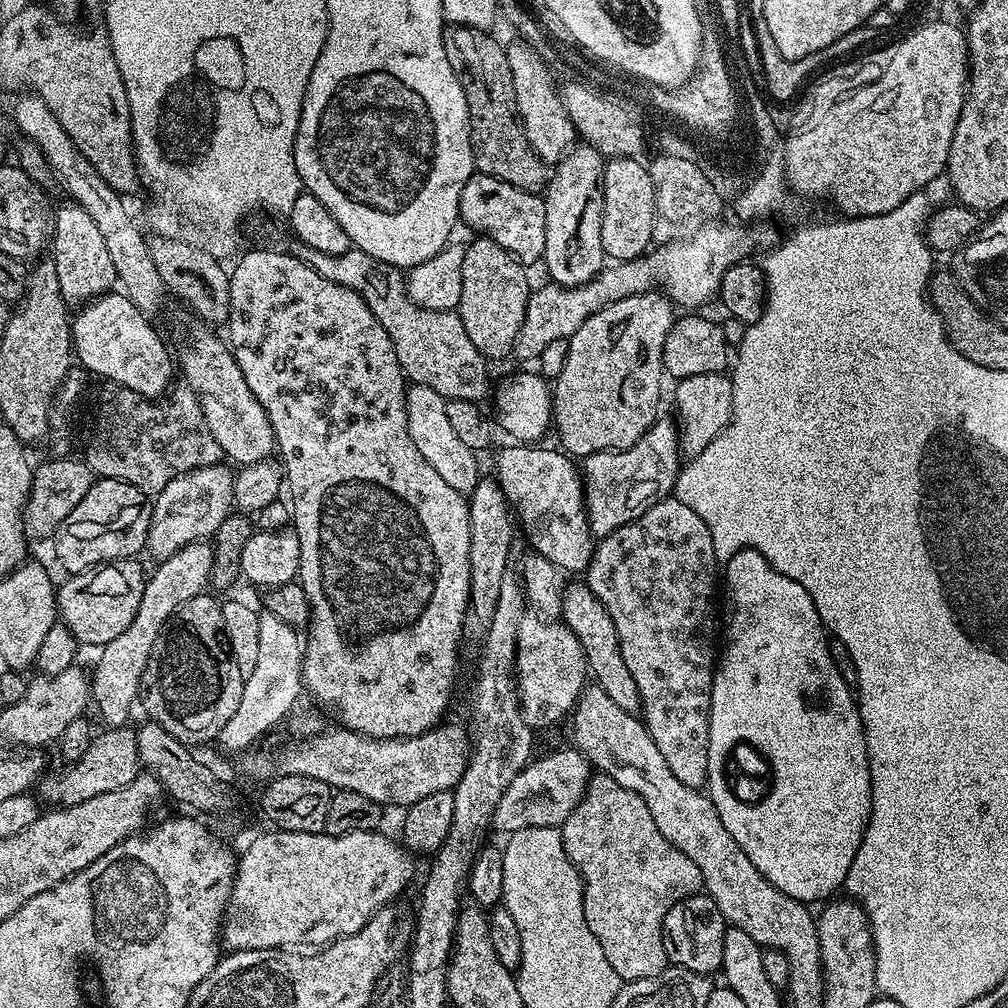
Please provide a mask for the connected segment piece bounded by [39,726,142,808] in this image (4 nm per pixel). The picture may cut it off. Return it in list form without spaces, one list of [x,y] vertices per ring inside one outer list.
[[[105,727],[104,733],[93,735],[90,746],[82,758],[71,765],[69,772],[49,771],[43,777],[39,795],[49,800],[49,805],[69,808],[78,802],[86,802],[86,798],[98,798],[98,794],[110,794],[110,790],[118,790],[126,786],[141,771],[142,765],[138,754],[136,733],[131,727]]]

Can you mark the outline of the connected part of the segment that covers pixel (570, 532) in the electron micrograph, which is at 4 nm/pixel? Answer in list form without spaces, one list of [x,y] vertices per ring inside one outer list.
[[[514,447],[518,448],[504,448],[497,454],[494,476],[514,509],[519,527],[520,524],[524,527],[532,543],[531,551],[537,556],[545,556],[565,573],[583,573],[592,560],[594,537],[588,529],[588,509],[584,506],[581,469],[577,465],[575,468],[572,465],[575,463],[555,447]]]

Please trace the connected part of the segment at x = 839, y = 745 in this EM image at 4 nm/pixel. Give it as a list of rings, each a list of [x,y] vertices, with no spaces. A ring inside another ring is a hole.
[[[744,548],[736,552],[727,560],[726,568],[728,568],[728,600],[732,603],[732,609],[728,612],[728,645],[725,646],[721,656],[719,653],[718,663],[712,674],[712,705],[708,711],[710,742],[708,743],[706,794],[718,810],[718,818],[722,818],[722,826],[730,830],[734,842],[742,846],[746,858],[754,862],[758,874],[762,874],[766,882],[782,890],[782,894],[790,894],[790,898],[795,900],[824,902],[835,897],[839,893],[836,891],[844,888],[844,880],[848,877],[850,866],[858,854],[858,846],[864,841],[864,831],[872,813],[872,779],[868,765],[868,743],[864,737],[865,727],[860,717],[860,705],[853,689],[844,681],[842,674],[838,674],[838,666],[834,666],[834,658],[830,658],[828,649],[830,636],[824,623],[820,621],[820,615],[810,594],[806,594],[806,590],[802,590],[802,586],[798,586],[794,578],[786,578],[786,574],[774,570],[774,566],[770,566],[770,562],[766,562],[766,558],[762,558],[762,554],[758,554],[758,550],[753,548]],[[741,738],[749,740],[750,746],[758,746],[758,750],[764,751],[770,757],[770,766],[774,766],[776,772],[776,784],[769,800],[761,802],[758,806],[746,806],[738,803],[735,798],[730,798],[728,788],[724,788],[724,779],[720,776],[720,764],[724,764],[724,755],[728,753],[728,747]]]

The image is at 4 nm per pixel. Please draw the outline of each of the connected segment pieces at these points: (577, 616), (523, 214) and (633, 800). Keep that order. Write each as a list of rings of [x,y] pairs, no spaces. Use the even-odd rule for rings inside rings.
[[[565,583],[564,597],[560,603],[563,623],[576,635],[578,642],[584,650],[584,657],[588,663],[588,671],[595,687],[600,688],[614,702],[614,706],[622,706],[622,710],[633,714],[640,712],[640,695],[638,694],[638,682],[626,670],[626,662],[622,662],[622,646],[618,638],[618,630],[614,630],[614,618],[602,606],[600,599],[594,595],[587,583]]]
[[[473,174],[464,183],[460,195],[459,219],[463,223],[465,220],[470,227],[477,228],[477,233],[498,242],[498,246],[502,246],[507,252],[511,252],[525,266],[531,266],[535,260],[537,263],[544,255],[544,247],[546,246],[546,206],[543,199],[537,193],[510,186],[510,182],[502,182],[497,176]]]
[[[596,774],[589,779],[588,787],[584,789],[583,796],[580,797],[578,803],[568,814],[569,816],[565,818],[564,824],[562,823],[564,849],[569,858],[572,859],[572,865],[579,870],[581,880],[584,881],[584,917],[594,934],[594,938],[598,938],[598,942],[606,954],[606,962],[610,962],[610,966],[614,966],[614,970],[620,975],[621,981],[624,982],[654,978],[658,974],[662,974],[670,964],[664,949],[664,919],[672,904],[701,891],[702,881],[698,866],[690,858],[686,858],[686,854],[682,854],[682,850],[675,848],[662,834],[662,830],[658,830],[658,826],[654,826],[654,818],[650,818],[650,810],[638,794],[634,794],[629,788],[618,786],[613,780],[607,779],[603,775]]]

